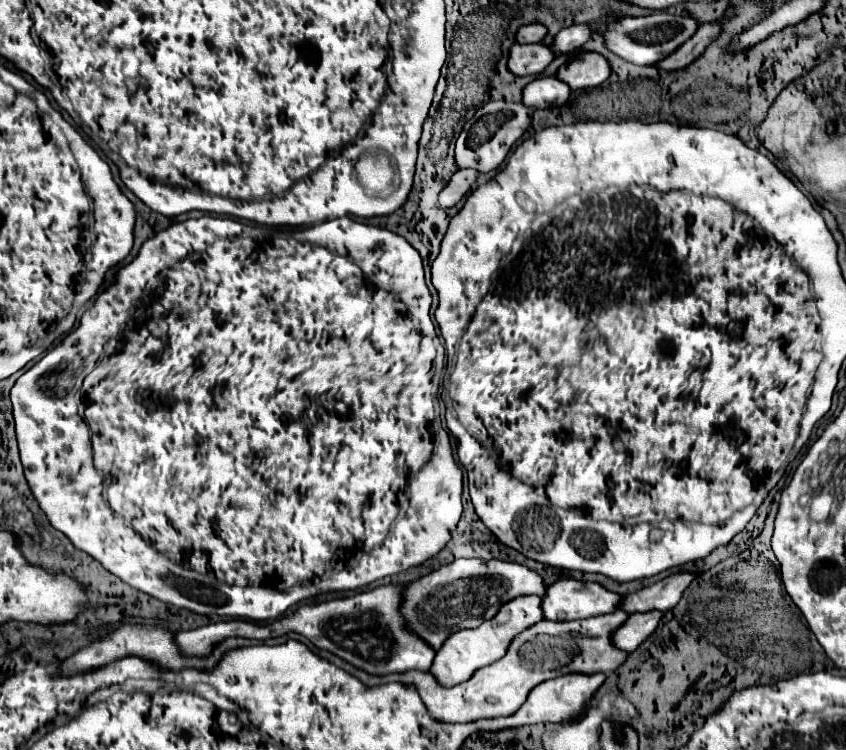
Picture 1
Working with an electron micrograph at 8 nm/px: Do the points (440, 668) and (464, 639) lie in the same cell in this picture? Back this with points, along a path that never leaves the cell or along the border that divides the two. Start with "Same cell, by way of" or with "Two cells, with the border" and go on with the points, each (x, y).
Same cell, by way of (448, 651)

